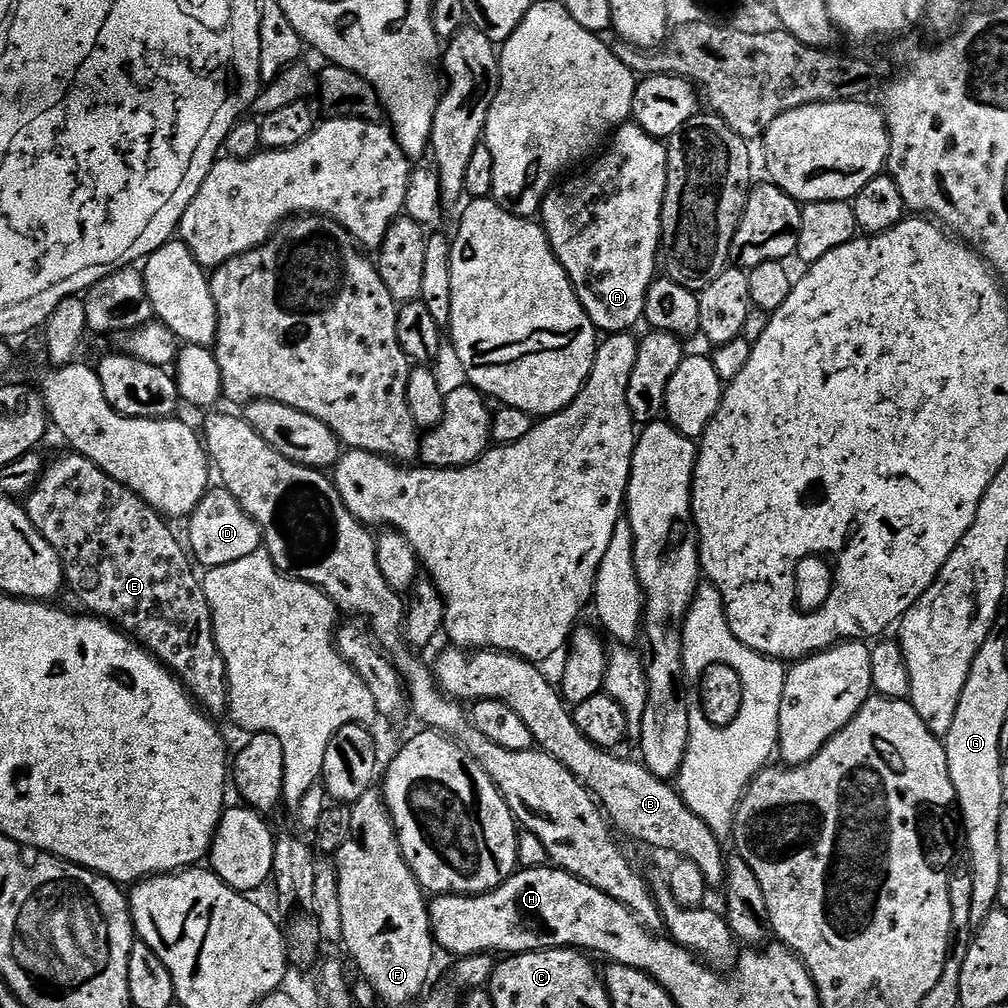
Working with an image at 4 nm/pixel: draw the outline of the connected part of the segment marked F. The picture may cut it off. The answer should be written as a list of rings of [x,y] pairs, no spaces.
[[[379,791],[362,794],[362,798],[351,805],[348,821],[350,830],[338,853],[340,877],[336,880],[336,900],[340,903],[340,928],[344,931],[344,944],[353,962],[360,967],[359,975],[367,980],[377,997],[381,996],[388,1004],[408,1004],[420,991],[423,993],[429,987],[432,963],[438,953],[436,937],[432,935],[430,900],[408,865],[404,851],[400,849],[400,839],[396,836],[388,803]]]

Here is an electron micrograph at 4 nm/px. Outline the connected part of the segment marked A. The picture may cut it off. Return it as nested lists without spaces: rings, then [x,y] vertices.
[[[629,122],[612,133],[603,152],[604,156],[595,157],[596,165],[585,176],[577,180],[565,179],[559,186],[553,187],[542,202],[538,220],[558,262],[570,278],[578,302],[586,310],[597,333],[631,333],[632,327],[644,320],[646,294],[658,276],[658,257],[662,252],[660,219],[668,181],[668,150],[657,137],[646,134],[646,130]]]

